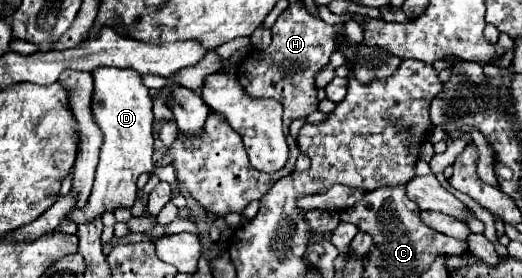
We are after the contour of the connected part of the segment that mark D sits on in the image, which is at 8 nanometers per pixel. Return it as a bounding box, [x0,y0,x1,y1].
[72,68,154,222]

